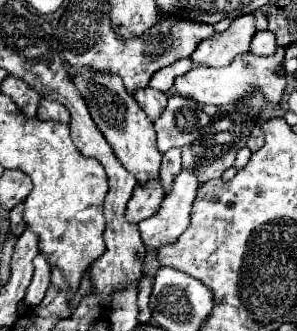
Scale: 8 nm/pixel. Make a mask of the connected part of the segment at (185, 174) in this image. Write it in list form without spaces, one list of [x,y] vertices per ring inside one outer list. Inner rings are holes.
[[[181,171],[173,183],[173,189],[169,195],[165,195],[163,203],[161,203],[161,209],[151,217],[151,219],[145,219],[139,223],[139,233],[141,233],[141,239],[145,243],[147,249],[151,249],[153,253],[157,253],[157,249],[165,247],[165,245],[171,245],[175,243],[175,239],[181,237],[181,233],[189,227],[189,215],[191,215],[191,205],[193,205],[193,199],[197,195],[197,177],[189,171]]]

